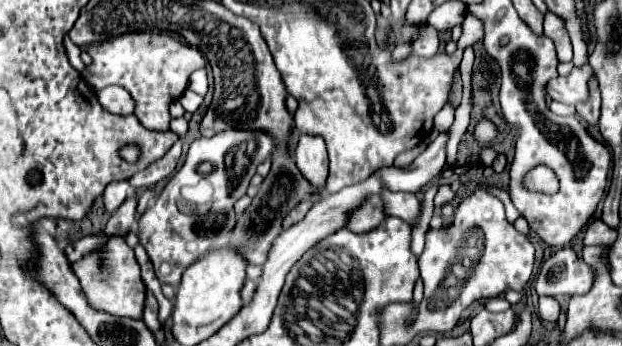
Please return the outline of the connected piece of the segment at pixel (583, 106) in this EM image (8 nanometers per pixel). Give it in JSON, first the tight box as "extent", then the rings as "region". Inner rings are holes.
{"extent":[575,77,601,125],"region":[[[591,77],[591,81],[589,81],[589,97],[585,101],[579,101],[575,107],[577,107],[577,115],[581,115],[587,123],[597,125],[599,107],[601,107],[601,93],[599,93],[599,85],[597,85],[595,77]]]}

